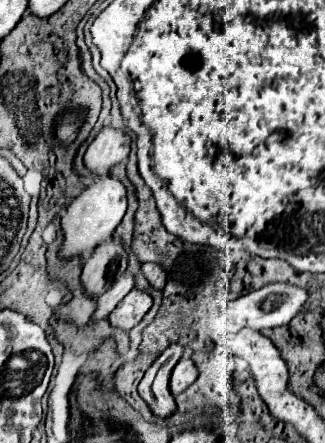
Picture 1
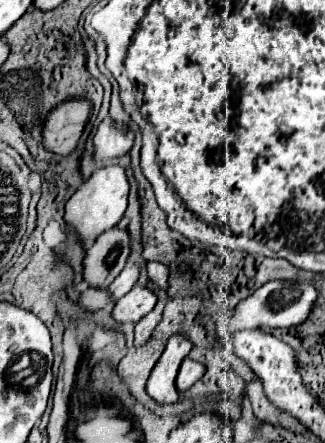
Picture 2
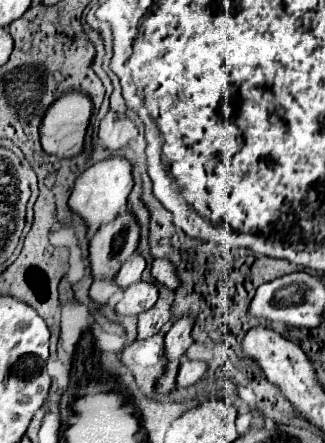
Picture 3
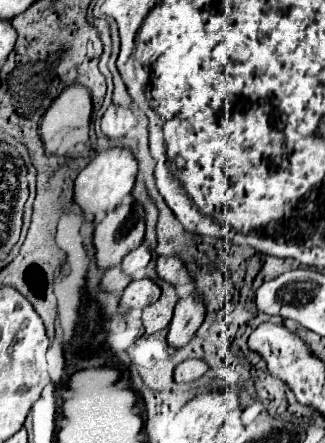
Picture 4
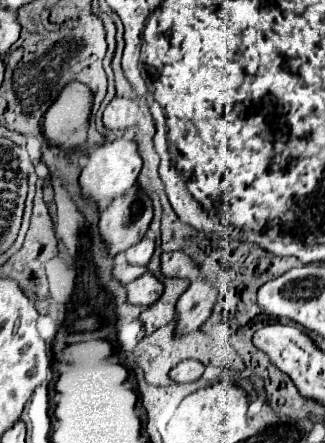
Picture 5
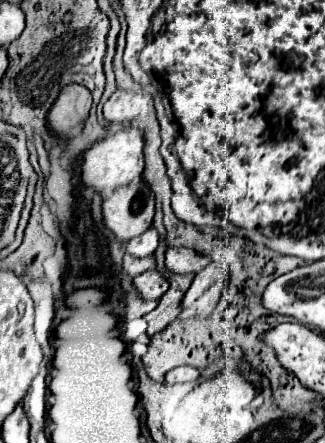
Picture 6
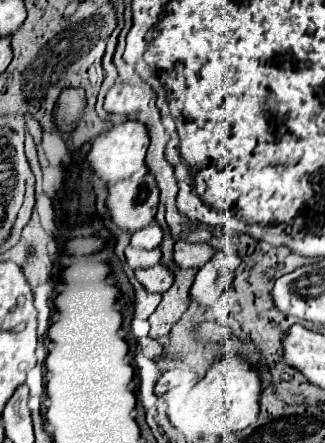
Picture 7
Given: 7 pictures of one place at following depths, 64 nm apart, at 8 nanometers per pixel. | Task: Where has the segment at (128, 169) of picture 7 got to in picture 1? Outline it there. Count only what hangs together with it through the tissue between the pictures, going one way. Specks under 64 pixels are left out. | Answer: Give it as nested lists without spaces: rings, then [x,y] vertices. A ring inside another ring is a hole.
[[[110,174],[98,176],[90,186],[86,186],[66,208],[62,216],[62,230],[64,230],[64,244],[60,250],[62,258],[80,256],[88,258],[88,252],[100,244],[100,240],[106,240],[114,234],[116,226],[120,224],[122,216],[126,212],[126,188],[124,184]]]

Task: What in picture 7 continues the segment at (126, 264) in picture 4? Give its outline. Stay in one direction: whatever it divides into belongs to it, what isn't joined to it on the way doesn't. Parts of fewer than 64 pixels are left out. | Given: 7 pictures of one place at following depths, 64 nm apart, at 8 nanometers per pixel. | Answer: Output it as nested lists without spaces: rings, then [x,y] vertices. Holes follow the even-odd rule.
[[[156,220],[144,226],[140,232],[136,232],[130,240],[130,244],[136,248],[152,248],[152,246],[158,246],[160,242],[162,242],[162,228],[158,226]]]

